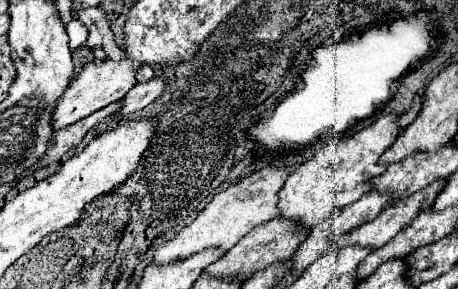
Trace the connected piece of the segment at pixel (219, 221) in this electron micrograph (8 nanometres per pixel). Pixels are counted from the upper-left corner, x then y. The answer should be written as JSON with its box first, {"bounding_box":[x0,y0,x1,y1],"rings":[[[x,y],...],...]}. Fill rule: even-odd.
{"bounding_box":[154,166,288,264],"rings":[[[266,166],[260,172],[254,172],[246,178],[242,178],[238,184],[230,186],[228,190],[214,196],[214,200],[198,214],[198,218],[186,226],[174,240],[160,246],[154,254],[154,262],[168,264],[178,258],[188,258],[204,248],[218,246],[222,250],[230,250],[244,234],[248,234],[252,228],[272,220],[274,216],[280,216],[278,210],[278,192],[284,186],[288,176],[286,166]]]}

